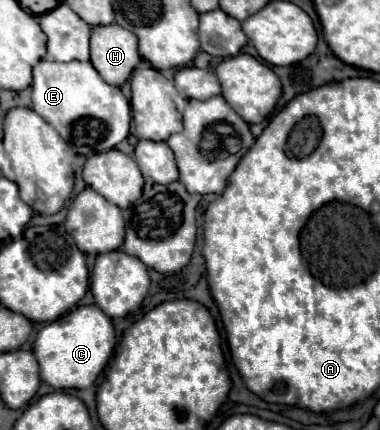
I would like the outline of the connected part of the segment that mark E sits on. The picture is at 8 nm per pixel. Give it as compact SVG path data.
M42 59L34 67L32 109L50 123L76 153L84 157L114 149L128 137L132 119L130 101L122 95L120 87L108 85L90 61L54 63Z

